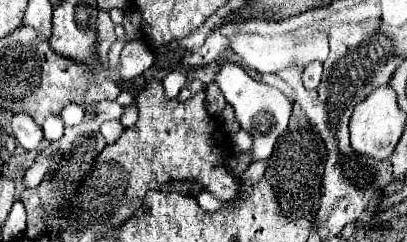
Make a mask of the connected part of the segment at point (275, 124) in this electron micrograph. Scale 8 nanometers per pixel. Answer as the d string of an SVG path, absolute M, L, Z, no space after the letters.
M226 63L218 75L216 75L216 85L220 87L222 95L226 97L226 101L234 107L236 111L236 121L240 123L240 127L244 131L248 131L252 135L252 147L248 151L248 155L252 157L252 161L258 159L270 159L272 149L276 145L276 139L286 131L288 127L288 119L292 115L292 103L274 87L268 85L260 85L260 81L252 79L240 65L236 63Z

